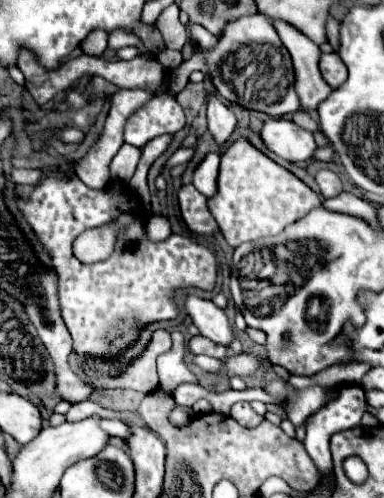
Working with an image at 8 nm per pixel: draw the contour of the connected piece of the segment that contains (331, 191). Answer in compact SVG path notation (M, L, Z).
M320 169L316 173L316 183L320 187L320 193L330 199L330 197L336 197L340 191L342 191L342 183L338 179L336 173L332 173L330 169Z

